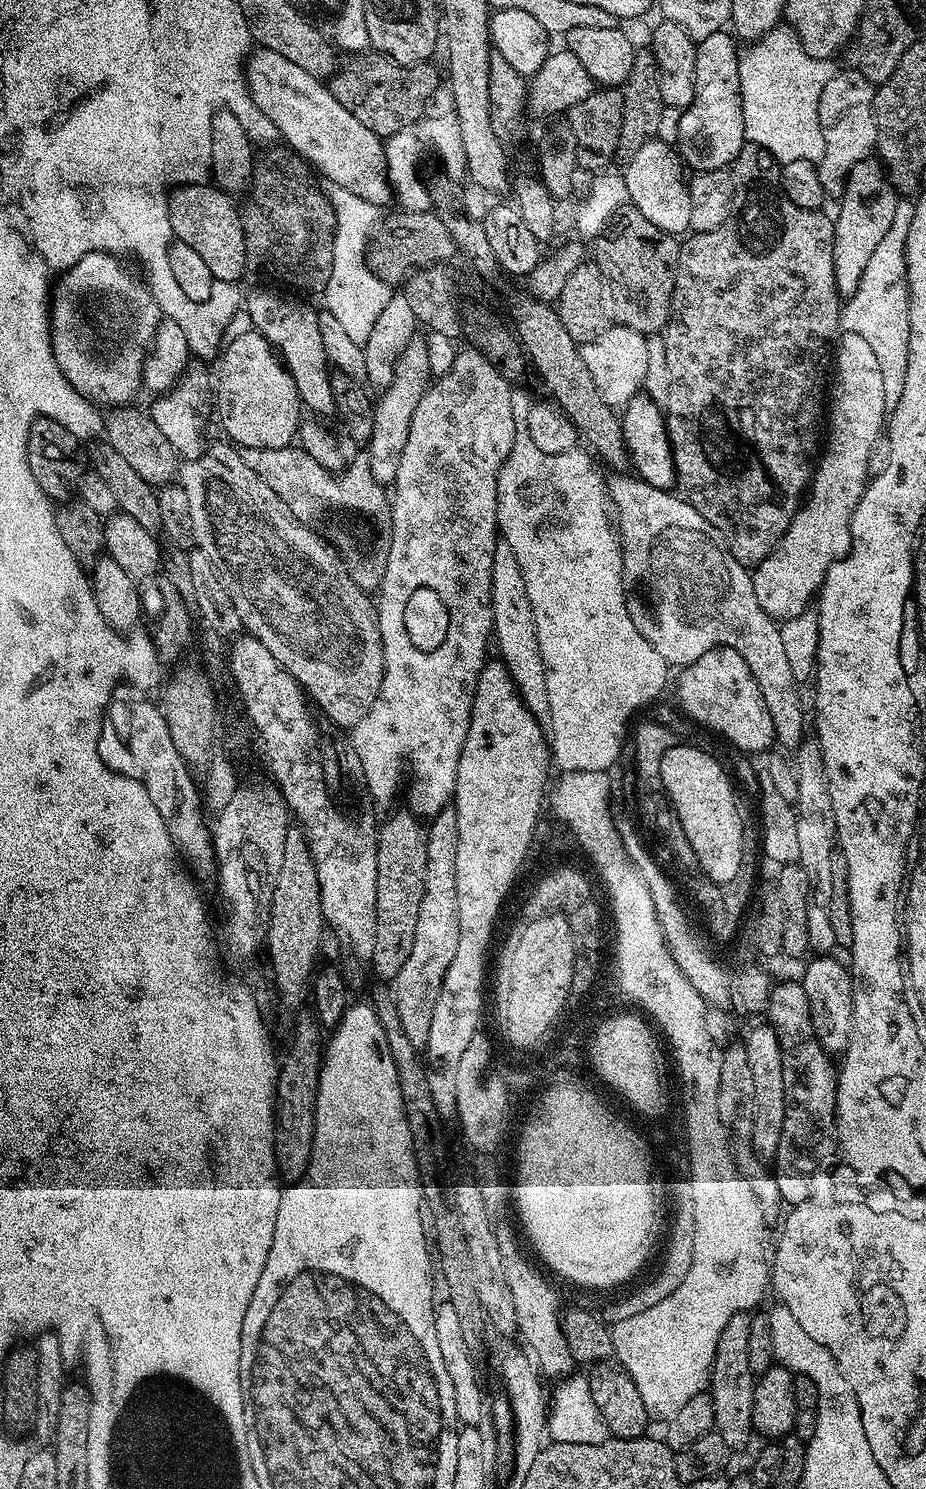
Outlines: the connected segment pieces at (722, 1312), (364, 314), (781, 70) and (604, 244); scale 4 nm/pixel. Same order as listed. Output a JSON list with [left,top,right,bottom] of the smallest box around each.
[[611,1100,770,1418],[322,192,392,346],[740,26,837,165],[594,206,680,338]]

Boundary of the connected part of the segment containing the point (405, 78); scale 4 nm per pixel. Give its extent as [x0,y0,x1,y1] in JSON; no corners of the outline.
[330,50,442,138]

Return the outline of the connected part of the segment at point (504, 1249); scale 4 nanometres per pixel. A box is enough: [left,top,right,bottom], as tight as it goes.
[493,1216,576,1380]

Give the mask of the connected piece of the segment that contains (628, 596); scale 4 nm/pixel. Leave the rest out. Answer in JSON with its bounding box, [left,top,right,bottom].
[607,474,805,750]

